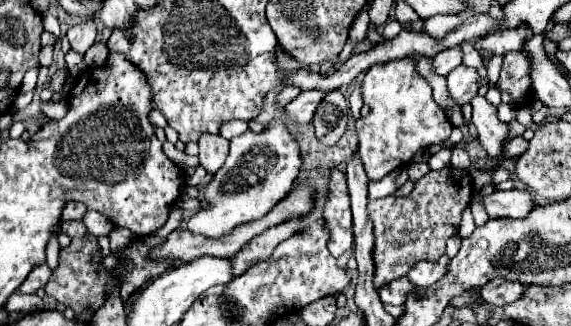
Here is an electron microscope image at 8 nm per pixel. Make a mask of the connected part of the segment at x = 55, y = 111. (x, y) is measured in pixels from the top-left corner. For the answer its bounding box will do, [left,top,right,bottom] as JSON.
[42,101,68,119]

